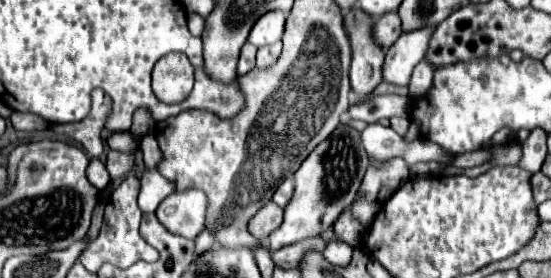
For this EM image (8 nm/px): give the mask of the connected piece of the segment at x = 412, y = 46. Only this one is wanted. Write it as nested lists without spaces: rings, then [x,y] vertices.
[[[432,27],[426,31],[410,31],[410,35],[400,35],[394,47],[386,51],[386,59],[382,65],[382,77],[386,83],[396,87],[408,87],[414,67],[424,59],[426,39],[432,35]]]

